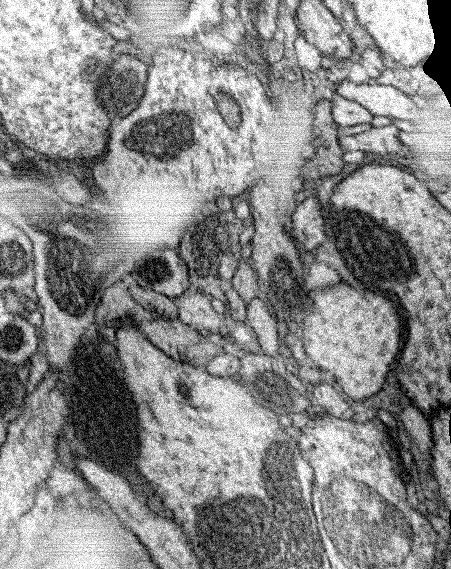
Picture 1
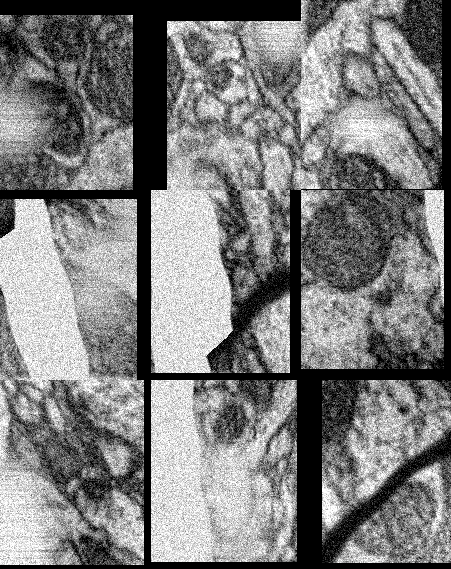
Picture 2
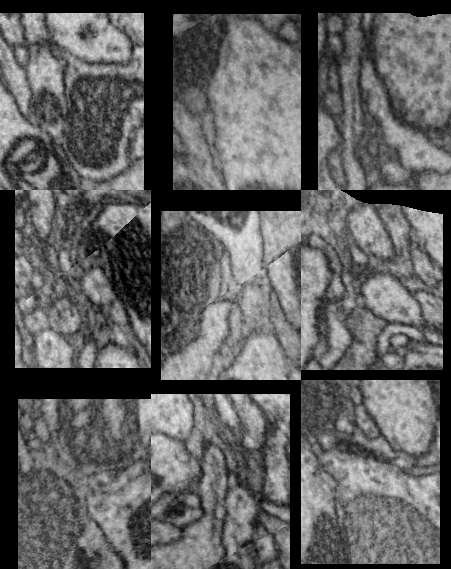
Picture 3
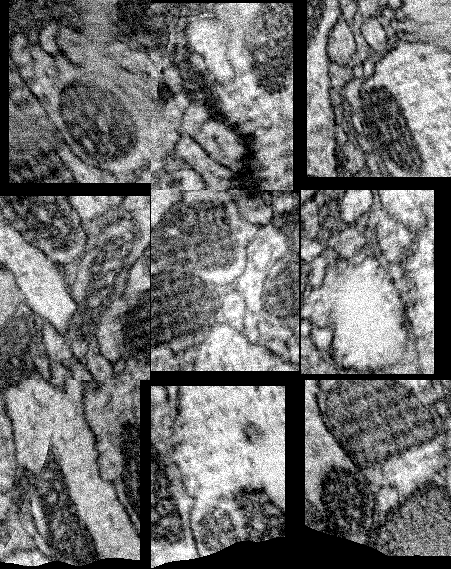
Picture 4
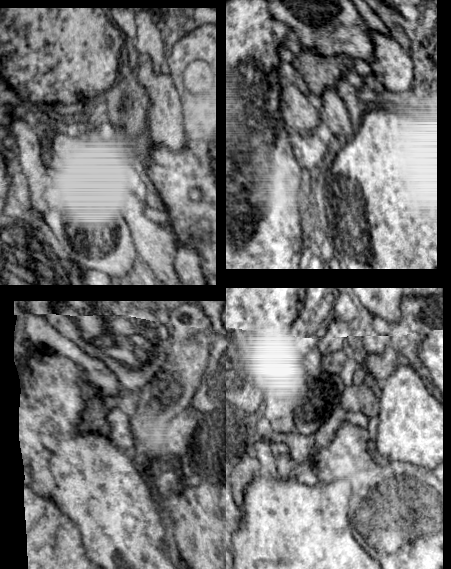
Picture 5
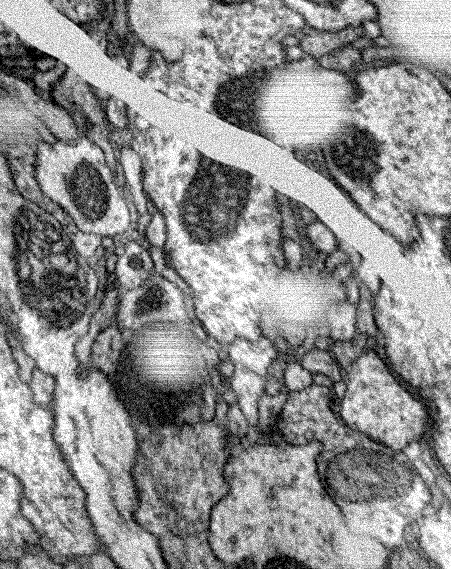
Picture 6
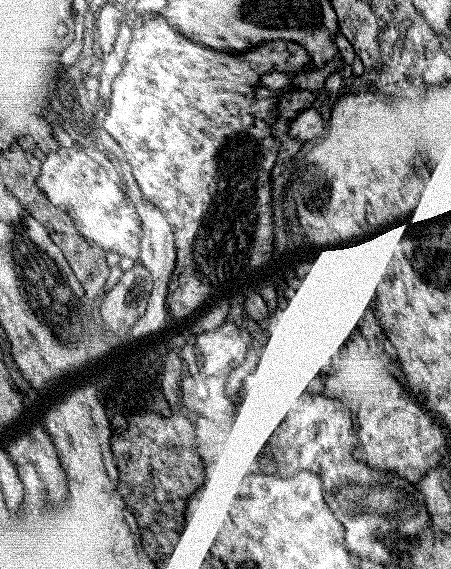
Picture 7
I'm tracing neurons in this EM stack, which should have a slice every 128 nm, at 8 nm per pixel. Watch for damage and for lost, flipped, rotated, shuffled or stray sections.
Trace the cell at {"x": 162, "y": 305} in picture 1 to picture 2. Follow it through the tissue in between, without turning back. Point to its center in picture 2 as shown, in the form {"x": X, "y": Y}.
{"x": 207, "y": 108}

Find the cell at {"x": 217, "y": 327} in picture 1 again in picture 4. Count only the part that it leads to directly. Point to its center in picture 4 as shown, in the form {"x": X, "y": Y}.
{"x": 234, "y": 308}

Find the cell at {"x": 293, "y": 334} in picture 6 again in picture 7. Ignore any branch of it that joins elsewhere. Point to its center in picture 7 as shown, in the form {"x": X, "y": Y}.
{"x": 255, "y": 305}

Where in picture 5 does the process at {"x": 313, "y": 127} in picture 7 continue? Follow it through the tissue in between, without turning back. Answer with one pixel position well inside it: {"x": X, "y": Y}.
{"x": 334, "y": 116}

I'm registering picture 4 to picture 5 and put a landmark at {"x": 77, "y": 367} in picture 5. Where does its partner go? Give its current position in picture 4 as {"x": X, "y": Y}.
{"x": 20, "y": 278}

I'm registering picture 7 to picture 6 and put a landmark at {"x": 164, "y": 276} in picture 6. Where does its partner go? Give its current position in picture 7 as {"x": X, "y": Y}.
{"x": 168, "y": 311}

